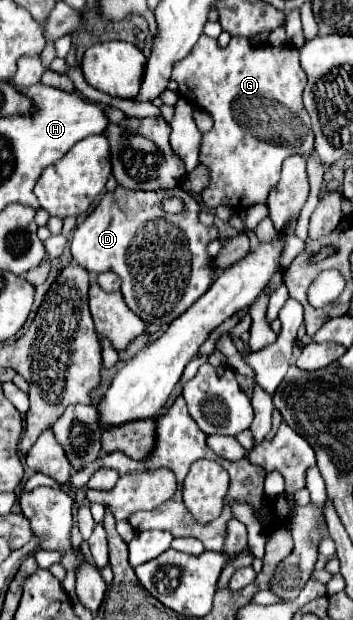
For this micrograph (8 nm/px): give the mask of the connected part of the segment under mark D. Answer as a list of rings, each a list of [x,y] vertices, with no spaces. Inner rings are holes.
[[[118,186],[114,192],[106,192],[96,210],[88,214],[86,220],[76,228],[70,246],[72,256],[88,272],[116,272],[122,280],[122,294],[128,308],[144,322],[168,324],[184,314],[216,278],[216,268],[212,266],[214,258],[208,254],[208,244],[218,240],[218,230],[202,226],[198,222],[198,212],[198,200],[182,188],[142,192]],[[164,194],[180,194],[186,206],[184,212],[162,212],[160,202]],[[156,268],[160,268],[160,272],[156,272]],[[158,274],[162,280],[158,280]],[[172,288],[176,288],[174,298],[170,298]]]

